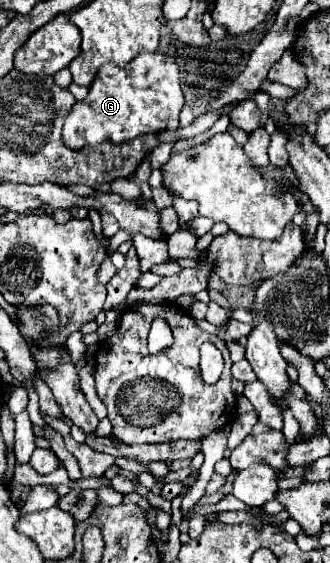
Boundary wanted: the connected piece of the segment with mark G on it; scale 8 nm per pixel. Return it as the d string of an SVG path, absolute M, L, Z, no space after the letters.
M141 52L125 68L117 68L113 62L103 64L99 68L93 84L89 86L87 98L83 102L75 102L71 112L65 118L63 142L67 148L79 152L85 146L95 146L95 144L103 144L103 142L121 144L121 142L139 138L143 134L155 134L155 132L161 132L167 128L177 130L181 108L183 108L183 92L181 92L181 82L179 82L179 66L177 66L175 58L161 54L161 52L155 52L155 54Z

